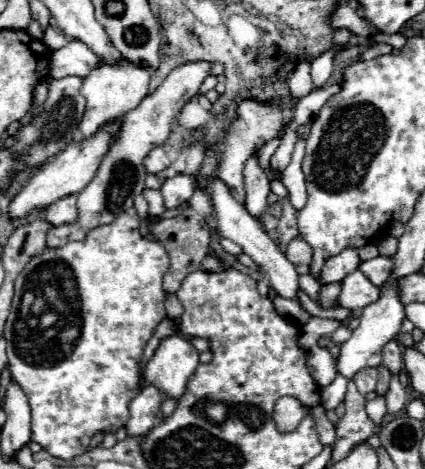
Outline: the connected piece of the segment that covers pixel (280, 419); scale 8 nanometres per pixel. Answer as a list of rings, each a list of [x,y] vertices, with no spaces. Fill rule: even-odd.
[[[280,398],[274,406],[274,422],[276,428],[280,432],[290,432],[296,430],[300,420],[304,418],[304,412],[308,412],[308,408],[304,408],[296,398]]]

